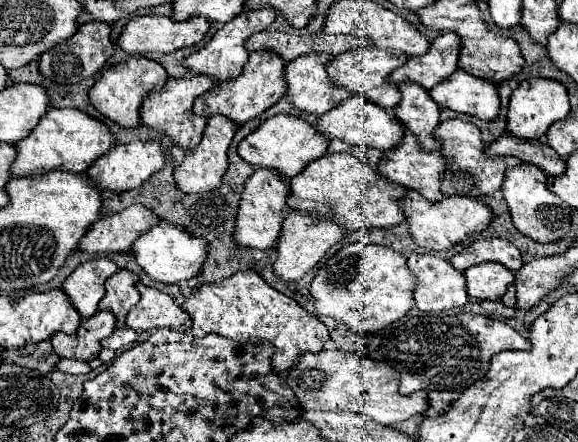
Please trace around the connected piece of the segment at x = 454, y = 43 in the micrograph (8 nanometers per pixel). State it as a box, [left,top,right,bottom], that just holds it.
[392,33,460,89]

